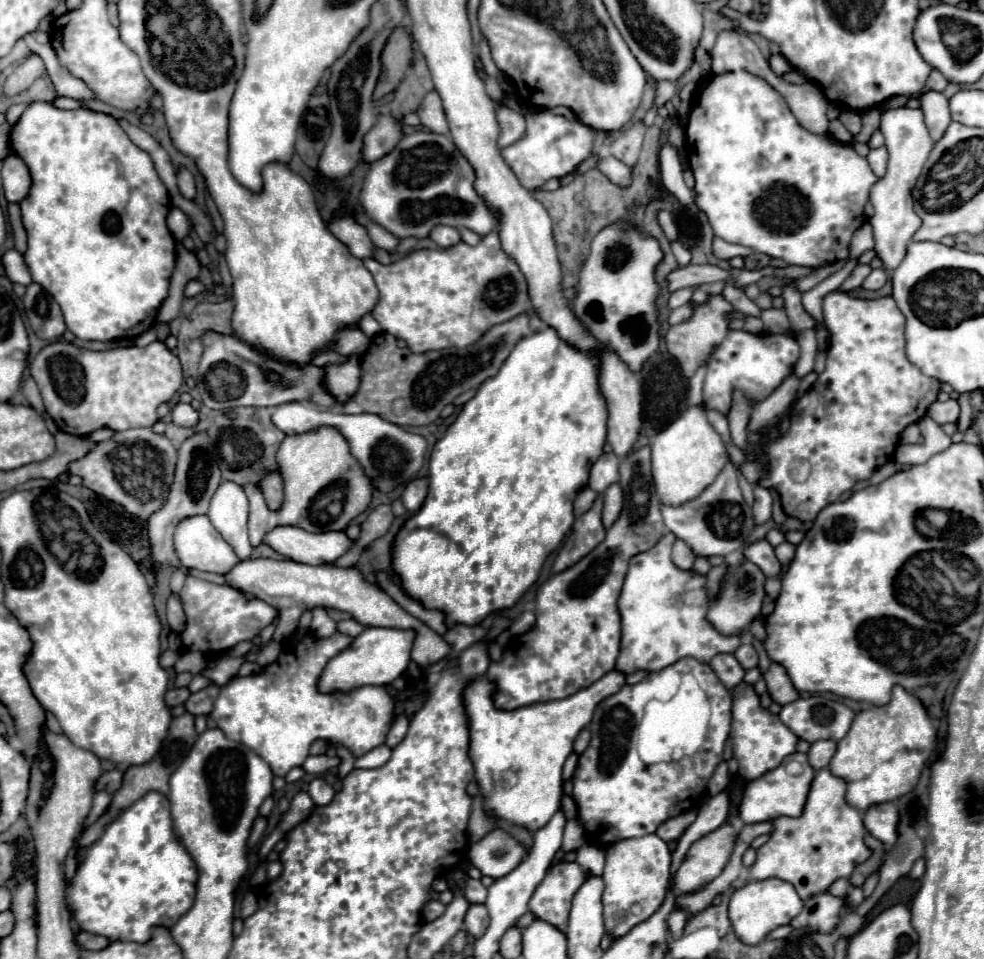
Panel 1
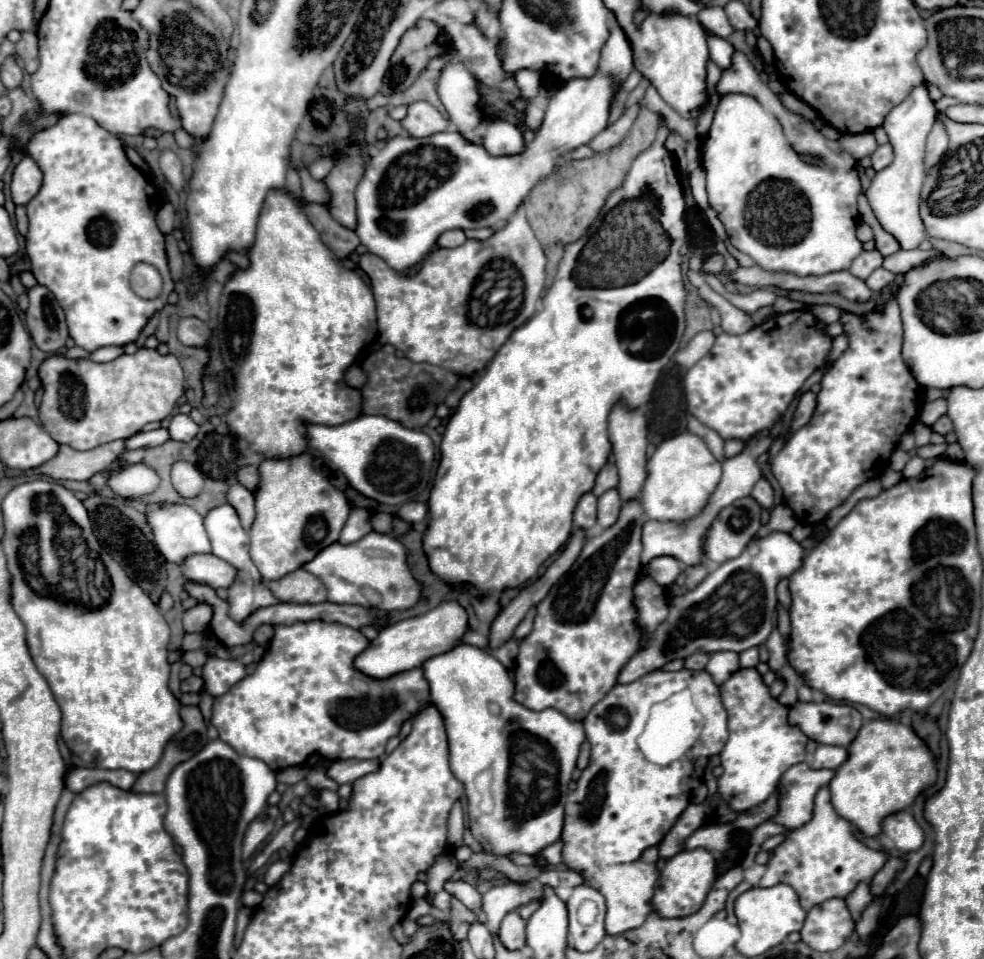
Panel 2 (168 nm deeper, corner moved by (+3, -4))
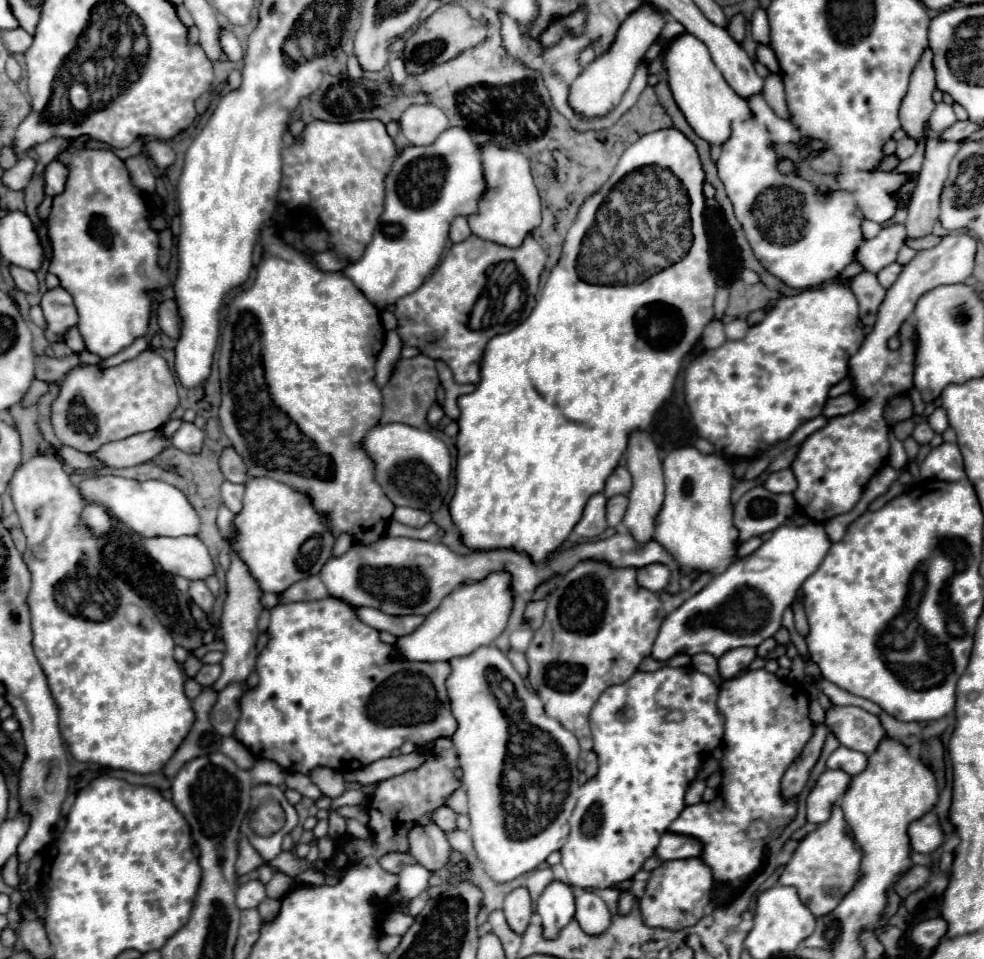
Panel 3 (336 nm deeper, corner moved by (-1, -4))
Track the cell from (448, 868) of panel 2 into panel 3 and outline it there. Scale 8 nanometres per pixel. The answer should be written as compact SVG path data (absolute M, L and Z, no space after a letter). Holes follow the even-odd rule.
M438 825L416 827L410 833L410 855L428 871L436 871L450 863L452 847Z

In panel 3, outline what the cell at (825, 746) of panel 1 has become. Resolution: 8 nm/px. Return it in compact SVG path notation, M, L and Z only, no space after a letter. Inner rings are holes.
M840 745L840 747L826 759L826 767L828 767L828 769L842 769L842 771L846 771L848 775L856 775L856 773L860 773L860 771L866 767L866 761L868 761L868 757L866 757L864 753Z

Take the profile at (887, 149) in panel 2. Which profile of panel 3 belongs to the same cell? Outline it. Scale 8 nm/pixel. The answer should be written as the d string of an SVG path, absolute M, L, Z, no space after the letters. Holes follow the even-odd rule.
M904 137L904 139L896 141L896 157L900 161L906 161L914 151L916 151L916 141L912 141L910 137Z

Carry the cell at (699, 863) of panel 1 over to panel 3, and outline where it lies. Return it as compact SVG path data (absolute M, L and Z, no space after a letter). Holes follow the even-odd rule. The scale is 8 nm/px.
M700 857L664 861L652 871L644 895L640 897L640 913L644 917L644 923L672 931L698 923L706 915L706 905L712 901L712 885L712 869Z

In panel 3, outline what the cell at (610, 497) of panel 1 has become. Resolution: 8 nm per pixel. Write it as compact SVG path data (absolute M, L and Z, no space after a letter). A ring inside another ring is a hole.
M616 495L616 497L610 497L608 499L608 503L606 503L608 527L616 527L622 521L624 511L626 511L626 505L628 505L628 497L626 495Z

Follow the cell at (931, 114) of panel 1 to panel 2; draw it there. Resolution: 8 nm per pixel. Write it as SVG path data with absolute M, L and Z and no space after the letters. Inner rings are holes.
M936 121L930 135L928 135L928 141L926 141L926 157L924 157L926 171L930 171L934 165L938 165L938 161L946 153L946 149L948 149L946 129L940 121Z

